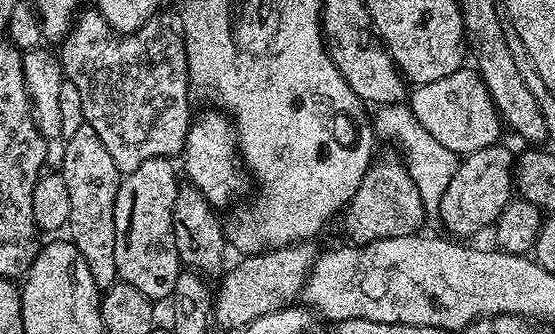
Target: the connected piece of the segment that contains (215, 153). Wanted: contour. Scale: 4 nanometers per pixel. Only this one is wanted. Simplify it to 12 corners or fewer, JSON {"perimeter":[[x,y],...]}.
{"perimeter":[[192,118],[181,162],[216,209],[246,193],[235,124]]}

